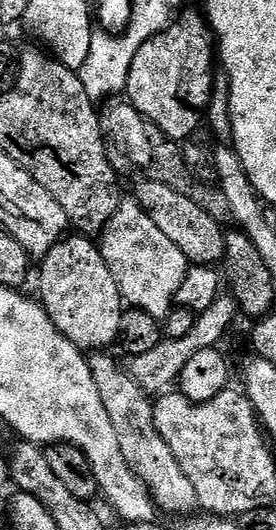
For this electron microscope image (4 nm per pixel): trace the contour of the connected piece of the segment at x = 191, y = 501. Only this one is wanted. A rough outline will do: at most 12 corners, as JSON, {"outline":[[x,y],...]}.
{"outline":[[111,354],[89,358],[124,463],[166,513],[199,508],[154,401]]}

